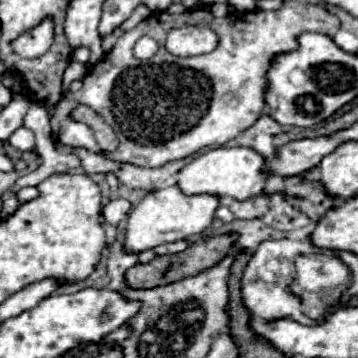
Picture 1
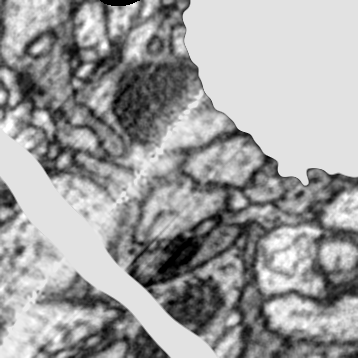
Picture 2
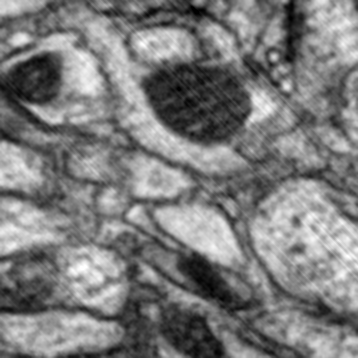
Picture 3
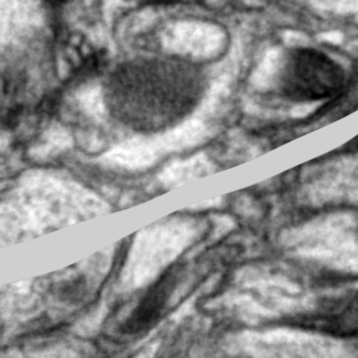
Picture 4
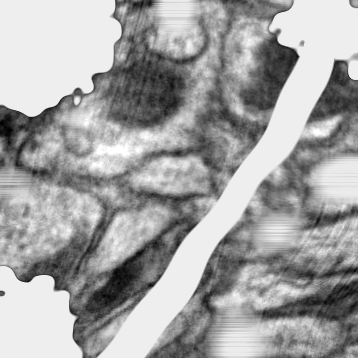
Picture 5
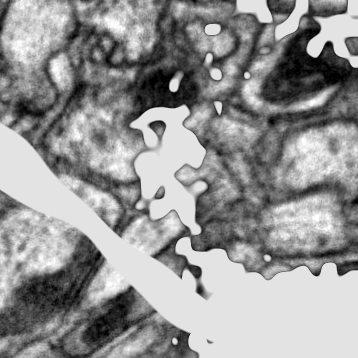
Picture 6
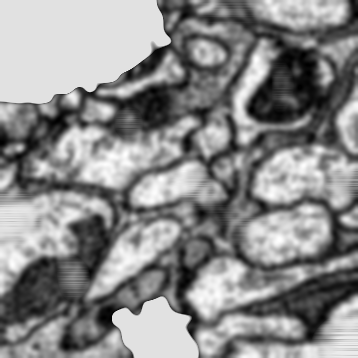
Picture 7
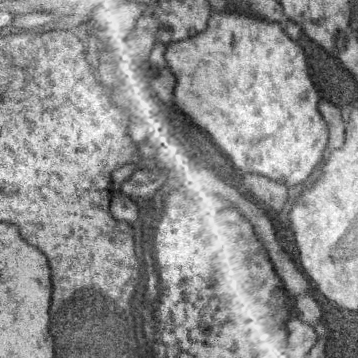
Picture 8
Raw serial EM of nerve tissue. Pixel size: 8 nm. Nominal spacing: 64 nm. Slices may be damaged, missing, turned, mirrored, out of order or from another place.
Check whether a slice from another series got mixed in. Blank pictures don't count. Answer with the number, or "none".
8

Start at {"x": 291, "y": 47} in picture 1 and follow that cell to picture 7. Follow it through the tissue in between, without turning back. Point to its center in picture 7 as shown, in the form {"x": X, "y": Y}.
{"x": 112, "y": 159}

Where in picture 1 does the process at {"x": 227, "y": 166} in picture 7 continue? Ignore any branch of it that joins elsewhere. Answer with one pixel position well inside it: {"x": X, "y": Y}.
{"x": 256, "y": 208}

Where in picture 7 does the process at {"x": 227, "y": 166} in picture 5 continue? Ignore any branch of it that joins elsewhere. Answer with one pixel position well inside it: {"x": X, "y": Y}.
{"x": 216, "y": 138}

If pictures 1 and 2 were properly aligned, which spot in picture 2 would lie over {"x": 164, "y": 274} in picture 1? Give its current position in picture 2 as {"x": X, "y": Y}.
{"x": 182, "y": 257}

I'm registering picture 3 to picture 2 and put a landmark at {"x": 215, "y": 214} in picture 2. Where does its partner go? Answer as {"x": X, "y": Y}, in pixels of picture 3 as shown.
{"x": 158, "y": 229}

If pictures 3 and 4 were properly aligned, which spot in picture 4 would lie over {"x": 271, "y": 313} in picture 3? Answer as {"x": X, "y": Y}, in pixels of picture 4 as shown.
{"x": 96, "y": 334}

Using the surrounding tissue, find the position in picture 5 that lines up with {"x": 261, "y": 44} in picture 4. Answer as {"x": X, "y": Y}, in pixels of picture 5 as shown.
{"x": 238, "y": 34}

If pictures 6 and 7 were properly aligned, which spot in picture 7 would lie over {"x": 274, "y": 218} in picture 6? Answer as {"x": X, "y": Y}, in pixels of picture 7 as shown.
{"x": 267, "y": 229}

